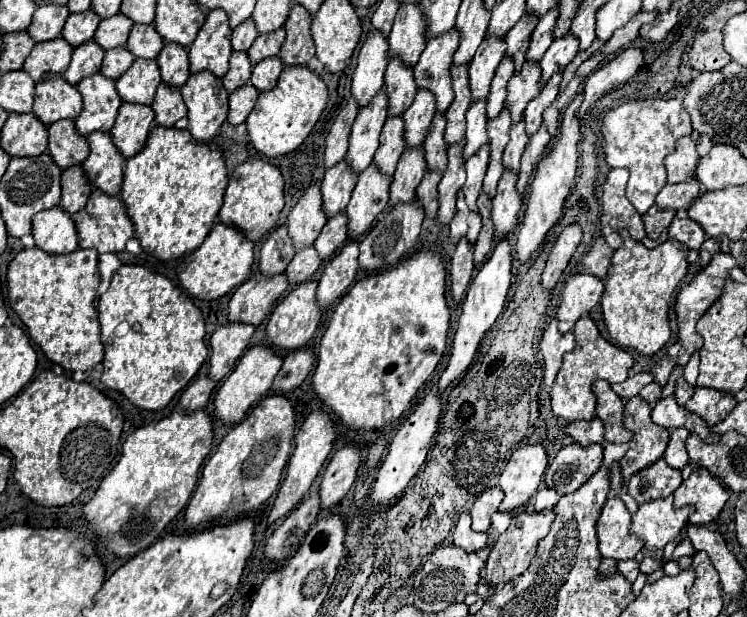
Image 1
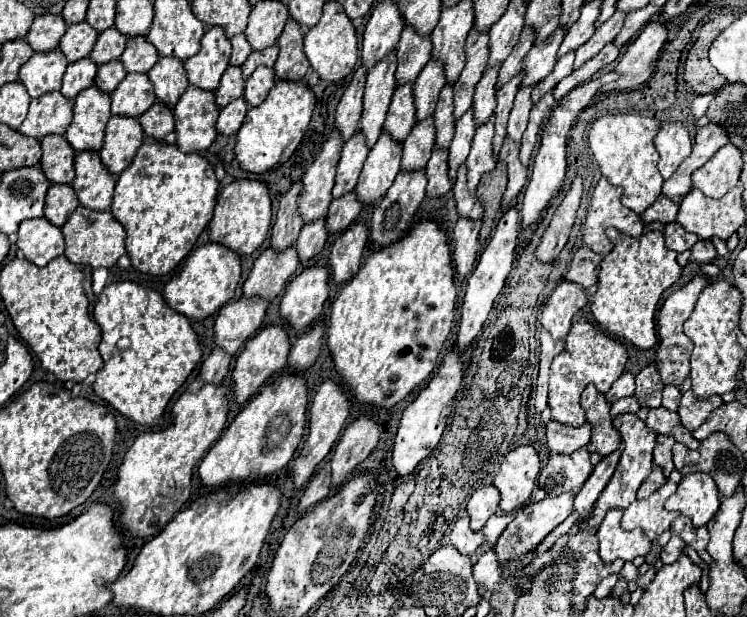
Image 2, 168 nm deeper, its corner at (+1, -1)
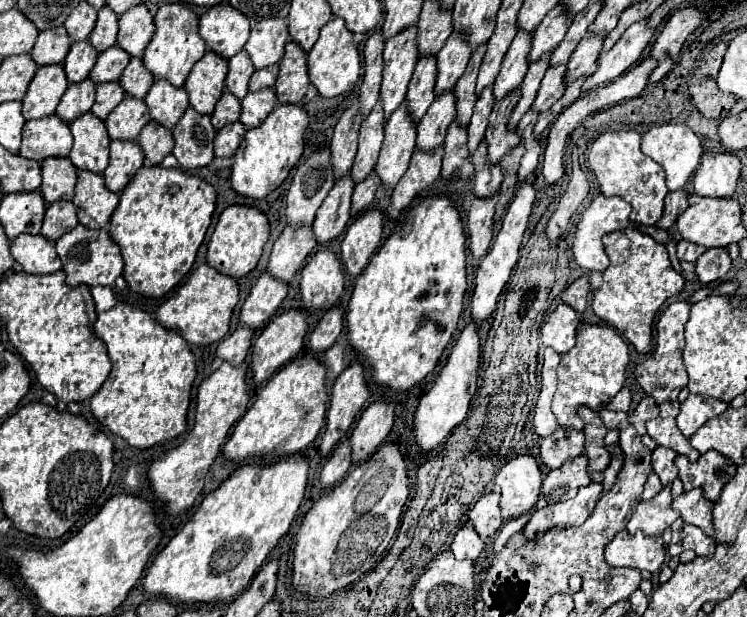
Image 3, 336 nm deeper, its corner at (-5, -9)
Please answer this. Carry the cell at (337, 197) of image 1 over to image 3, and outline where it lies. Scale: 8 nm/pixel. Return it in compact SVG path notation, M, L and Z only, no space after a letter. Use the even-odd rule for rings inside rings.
M376 105L376 109L362 121L360 127L360 137L358 137L358 153L350 171L350 177L354 183L364 181L378 159L378 151L382 145L382 137L384 137L384 123L382 123L382 109L380 105Z

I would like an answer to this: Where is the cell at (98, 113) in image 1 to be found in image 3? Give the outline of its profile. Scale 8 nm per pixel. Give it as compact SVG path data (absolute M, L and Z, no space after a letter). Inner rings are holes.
M92 111L82 113L72 121L74 147L70 151L70 159L78 169L88 169L94 173L102 173L108 165L108 131L106 121L96 117Z

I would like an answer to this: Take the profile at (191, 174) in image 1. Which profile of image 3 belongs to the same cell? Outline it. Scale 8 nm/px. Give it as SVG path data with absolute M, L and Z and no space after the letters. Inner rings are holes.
M140 167L120 193L110 235L124 255L124 279L146 297L164 297L190 271L216 209L216 187L178 167Z

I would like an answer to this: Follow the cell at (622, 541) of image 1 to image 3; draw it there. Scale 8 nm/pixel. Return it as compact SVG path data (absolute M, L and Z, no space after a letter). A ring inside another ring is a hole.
M622 529L604 547L604 557L612 567L634 567L654 573L662 567L666 551L662 537L646 537L644 533L630 535Z

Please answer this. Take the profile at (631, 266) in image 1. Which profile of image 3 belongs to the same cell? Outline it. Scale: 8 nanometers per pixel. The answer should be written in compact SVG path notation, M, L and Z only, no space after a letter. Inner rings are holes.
M634 229L622 233L610 233L604 237L604 249L610 257L610 265L604 271L604 283L594 291L594 313L614 327L626 341L630 341L638 353L652 351L652 323L660 305L684 287L684 277L674 271L668 251L662 243L650 235Z

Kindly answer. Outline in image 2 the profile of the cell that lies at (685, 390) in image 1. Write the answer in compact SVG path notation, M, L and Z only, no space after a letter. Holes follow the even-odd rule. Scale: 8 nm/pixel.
M666 385L664 393L662 393L662 407L666 407L668 411L676 411L678 403L680 403L680 389L676 385Z

